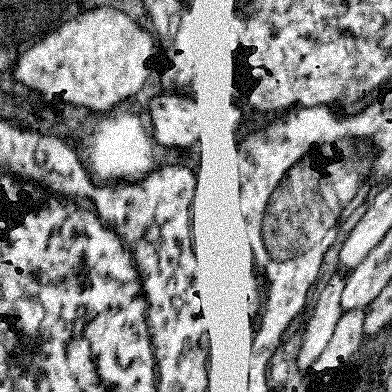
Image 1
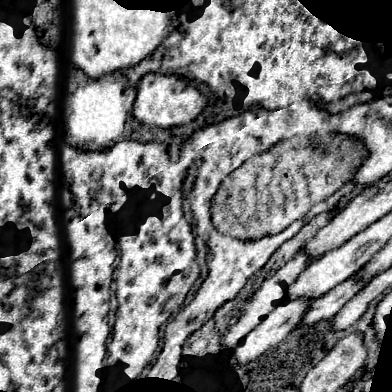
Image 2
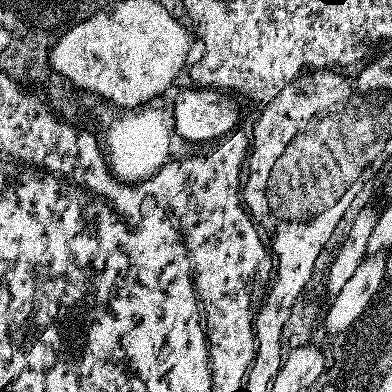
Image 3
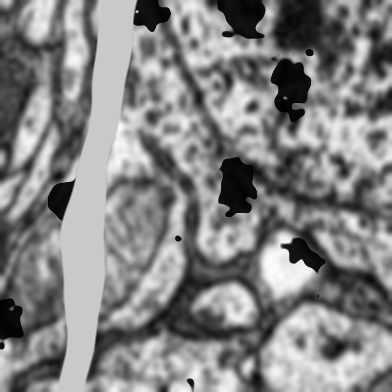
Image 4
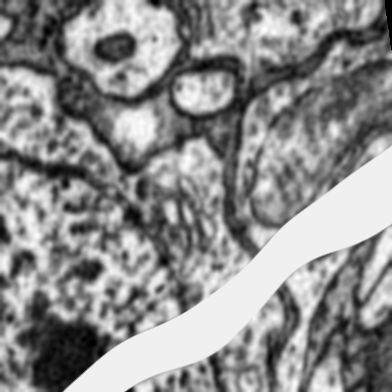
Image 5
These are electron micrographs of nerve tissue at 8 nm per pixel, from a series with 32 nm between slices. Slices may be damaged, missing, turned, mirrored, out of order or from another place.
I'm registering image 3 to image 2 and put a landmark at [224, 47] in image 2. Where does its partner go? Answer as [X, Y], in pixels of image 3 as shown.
[238, 48]

